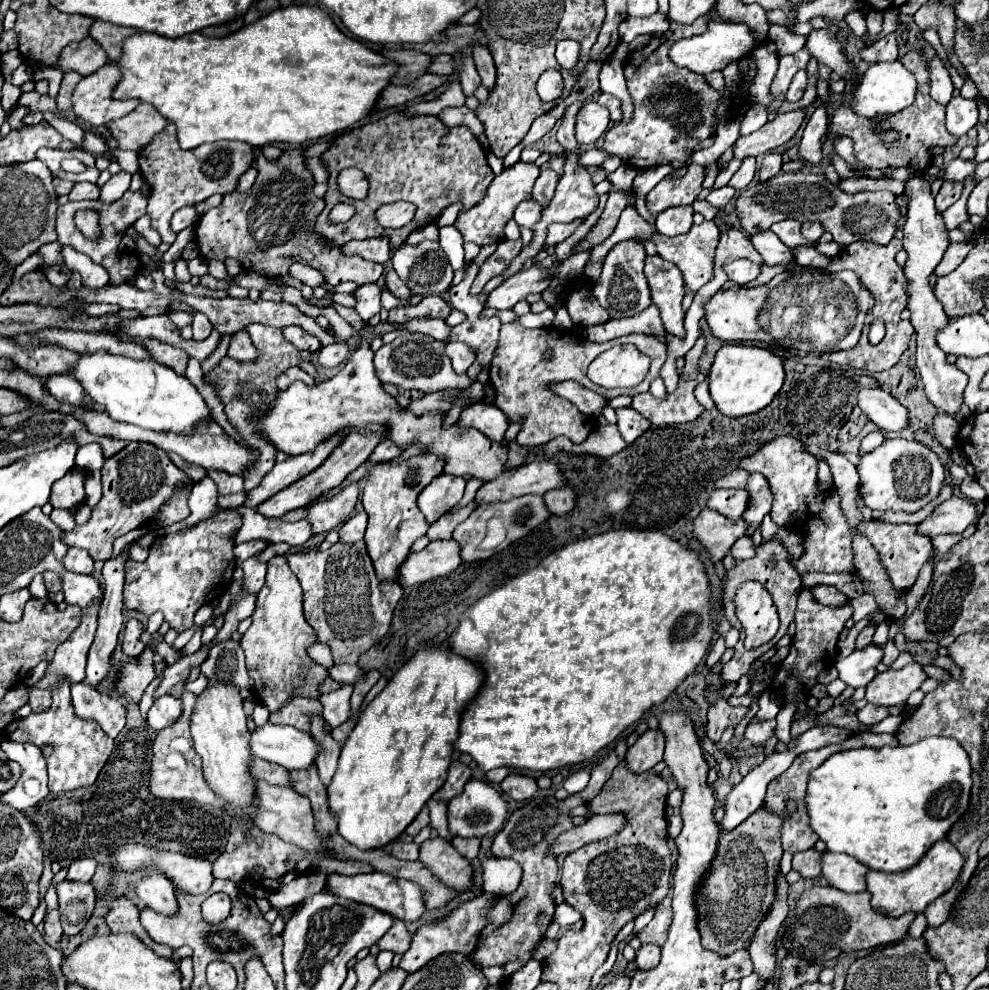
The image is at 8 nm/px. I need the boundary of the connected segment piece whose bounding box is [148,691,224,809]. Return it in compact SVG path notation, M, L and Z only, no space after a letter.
M182 693L182 703L184 703L184 713L182 717L170 725L168 729L160 731L152 743L152 761L150 761L150 783L148 791L158 797L158 799L192 799L192 801L210 805L218 809L224 808L224 801L220 801L206 785L202 779L200 771L200 755L194 751L192 737L190 737L190 719L192 711L196 705L196 695L194 693Z

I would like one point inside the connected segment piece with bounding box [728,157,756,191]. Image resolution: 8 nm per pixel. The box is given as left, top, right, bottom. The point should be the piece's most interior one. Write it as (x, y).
(743, 176)

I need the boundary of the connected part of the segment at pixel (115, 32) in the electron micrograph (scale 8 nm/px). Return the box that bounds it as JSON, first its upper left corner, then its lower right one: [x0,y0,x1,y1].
[90,21,136,61]

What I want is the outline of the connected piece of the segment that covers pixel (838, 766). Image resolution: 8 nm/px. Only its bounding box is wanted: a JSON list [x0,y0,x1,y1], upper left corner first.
[806,737,972,873]

